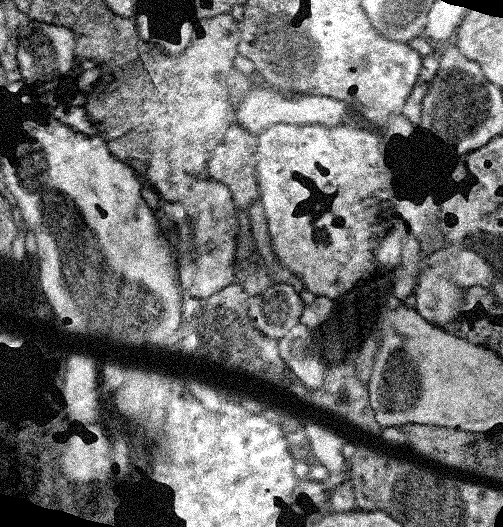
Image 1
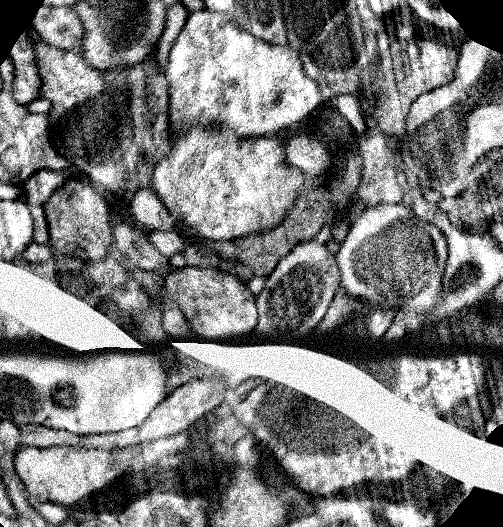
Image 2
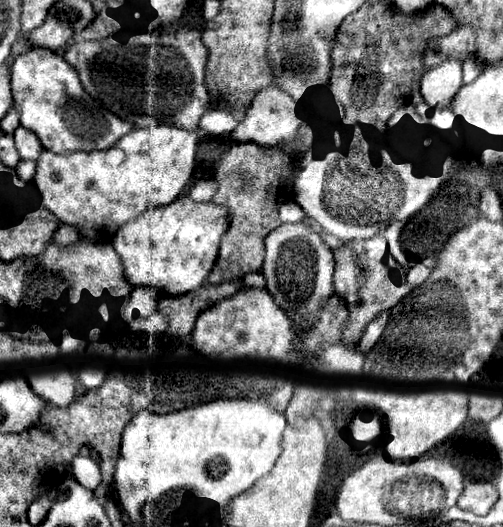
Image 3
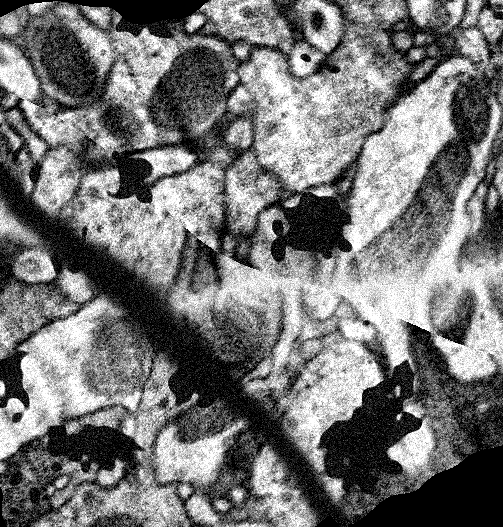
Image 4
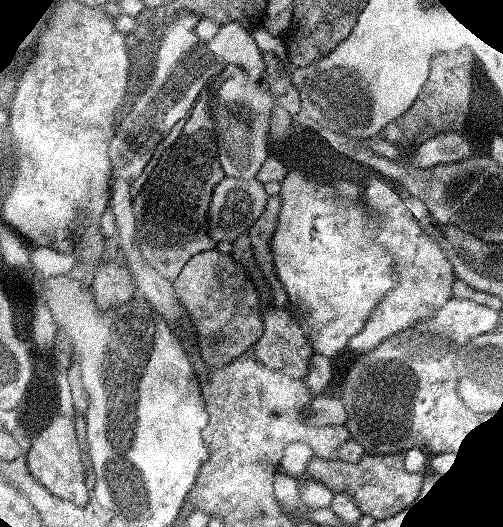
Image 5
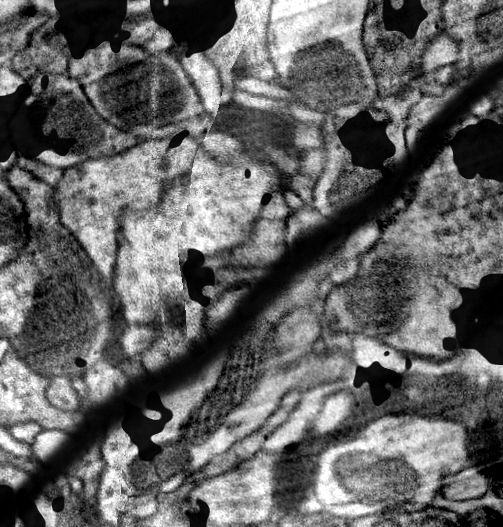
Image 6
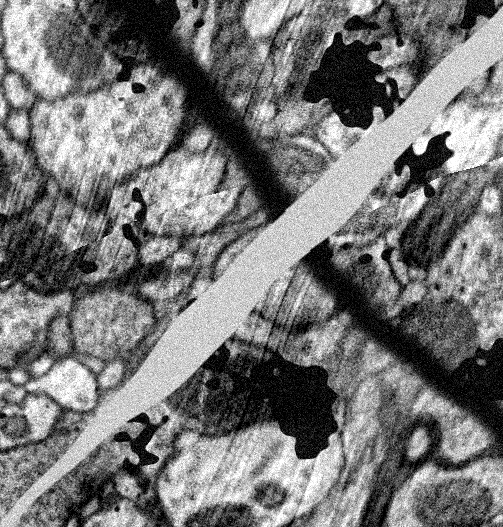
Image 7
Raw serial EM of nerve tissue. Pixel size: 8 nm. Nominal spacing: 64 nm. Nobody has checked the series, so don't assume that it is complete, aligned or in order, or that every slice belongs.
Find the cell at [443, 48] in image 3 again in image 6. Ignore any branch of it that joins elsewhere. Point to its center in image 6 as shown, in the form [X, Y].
[444, 51]

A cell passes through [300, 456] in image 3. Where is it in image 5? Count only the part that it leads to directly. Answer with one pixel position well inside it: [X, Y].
[54, 459]

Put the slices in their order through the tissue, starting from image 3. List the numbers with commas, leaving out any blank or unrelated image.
3, 7, 2, 6, 5, 4, 1

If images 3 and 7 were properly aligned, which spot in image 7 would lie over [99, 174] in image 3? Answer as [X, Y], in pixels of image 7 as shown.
[92, 124]

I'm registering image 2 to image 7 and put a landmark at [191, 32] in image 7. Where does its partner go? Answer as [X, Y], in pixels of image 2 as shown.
[430, 91]

